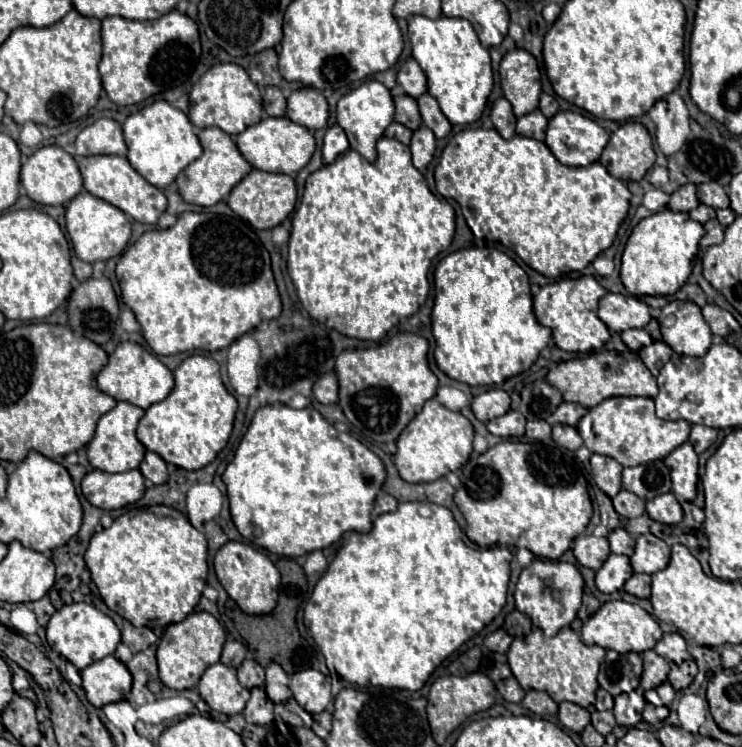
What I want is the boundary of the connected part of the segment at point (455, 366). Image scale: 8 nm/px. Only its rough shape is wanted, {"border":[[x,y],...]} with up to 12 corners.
{"border":[[472,246],[434,270],[438,368],[468,386],[550,342],[526,272]]}

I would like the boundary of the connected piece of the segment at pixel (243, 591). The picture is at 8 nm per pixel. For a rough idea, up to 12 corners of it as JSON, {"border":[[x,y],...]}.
{"border":[[244,542],[216,552],[214,570],[246,614],[274,610],[280,572]]}

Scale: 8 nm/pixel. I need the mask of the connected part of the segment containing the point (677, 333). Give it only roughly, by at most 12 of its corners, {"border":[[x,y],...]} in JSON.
{"border":[[694,302],[658,312],[664,342],[704,356],[712,332]]}

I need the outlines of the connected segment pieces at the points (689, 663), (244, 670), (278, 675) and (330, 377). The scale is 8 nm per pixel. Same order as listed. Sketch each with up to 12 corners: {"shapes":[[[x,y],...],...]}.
{"shapes":[[[694,660],[672,664],[668,682],[676,692],[692,684],[698,668]],[[248,658],[238,680],[248,690],[264,688],[264,668]],[[272,662],[266,668],[266,694],[274,704],[292,696],[288,676]],[[324,374],[314,384],[320,404],[338,402],[338,378]]]}

